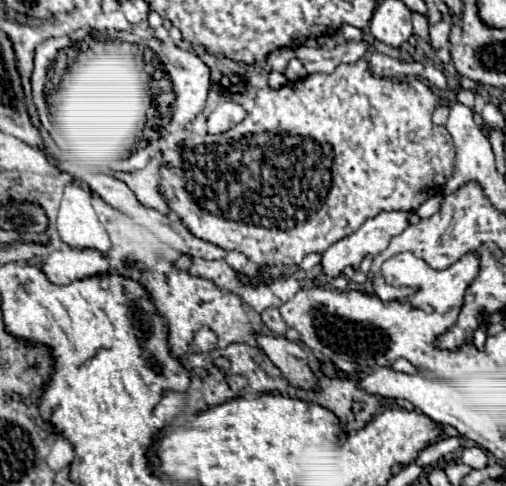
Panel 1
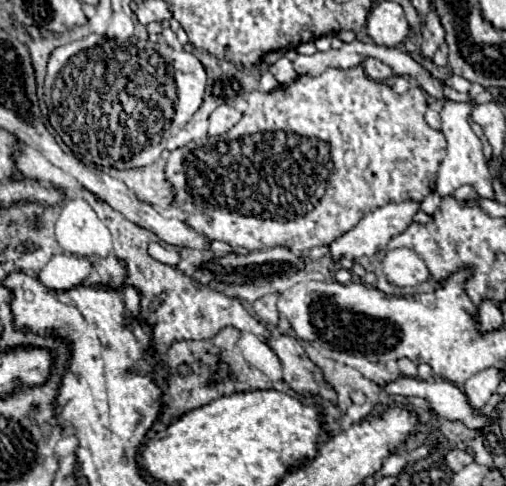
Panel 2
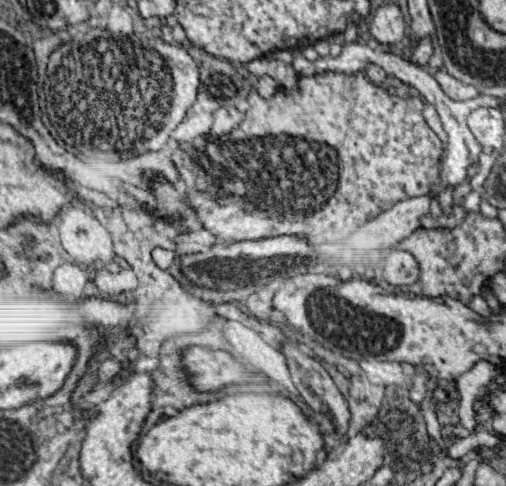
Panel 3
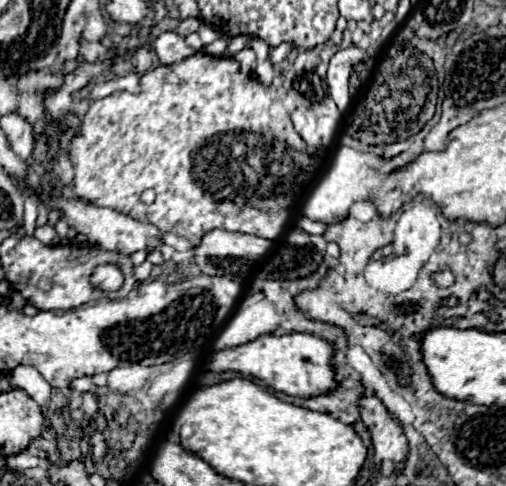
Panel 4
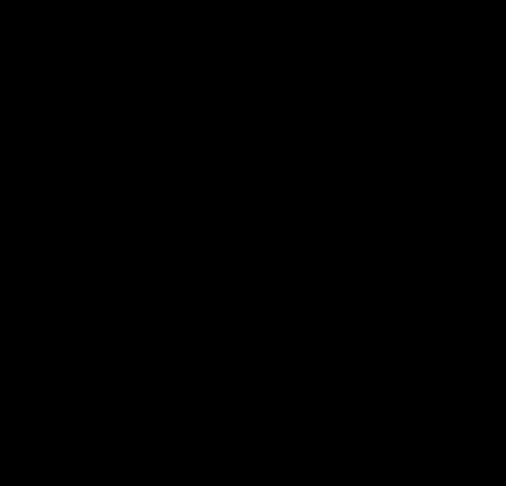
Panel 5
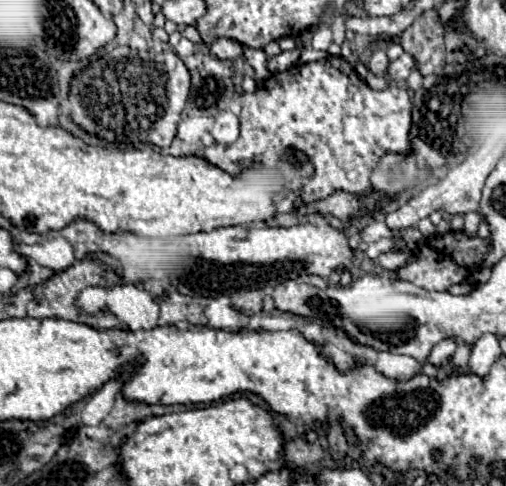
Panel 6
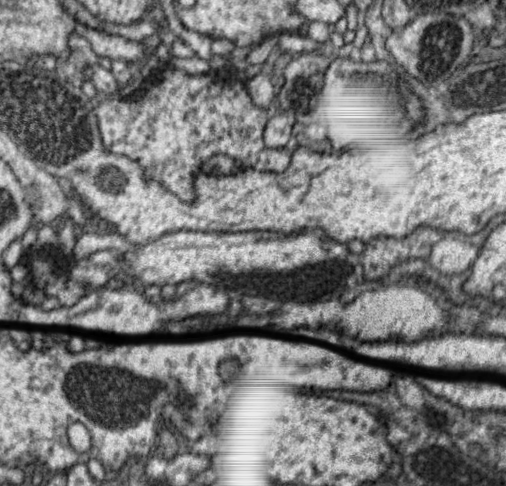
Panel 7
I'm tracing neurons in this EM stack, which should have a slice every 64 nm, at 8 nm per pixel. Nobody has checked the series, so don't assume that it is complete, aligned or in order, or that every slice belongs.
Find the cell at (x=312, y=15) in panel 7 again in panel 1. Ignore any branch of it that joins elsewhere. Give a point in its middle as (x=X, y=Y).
(x=136, y=12)

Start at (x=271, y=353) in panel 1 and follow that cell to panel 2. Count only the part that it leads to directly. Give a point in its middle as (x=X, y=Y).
(x=298, y=371)

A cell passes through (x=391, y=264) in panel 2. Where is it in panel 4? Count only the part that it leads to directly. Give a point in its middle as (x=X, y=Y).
(x=106, y=277)

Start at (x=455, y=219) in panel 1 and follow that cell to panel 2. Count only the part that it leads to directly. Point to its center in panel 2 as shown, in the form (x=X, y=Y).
(x=460, y=235)

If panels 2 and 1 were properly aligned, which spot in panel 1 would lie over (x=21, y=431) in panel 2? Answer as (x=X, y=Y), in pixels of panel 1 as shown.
(x=21, y=433)

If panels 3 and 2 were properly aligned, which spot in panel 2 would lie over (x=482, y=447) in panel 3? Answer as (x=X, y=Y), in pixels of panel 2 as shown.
(x=490, y=455)

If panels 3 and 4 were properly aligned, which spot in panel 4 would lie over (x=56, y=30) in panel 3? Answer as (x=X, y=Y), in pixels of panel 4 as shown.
(x=430, y=32)

